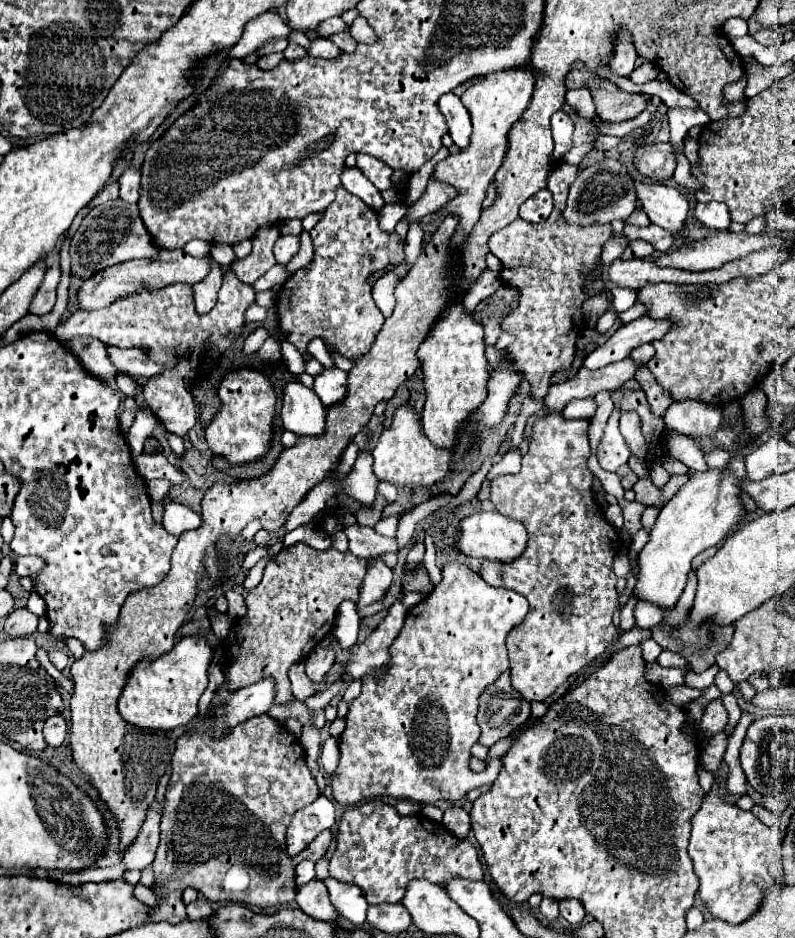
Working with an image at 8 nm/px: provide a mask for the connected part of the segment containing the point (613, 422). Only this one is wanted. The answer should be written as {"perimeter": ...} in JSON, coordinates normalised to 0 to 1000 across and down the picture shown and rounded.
{"perimeter":[[[772,436],[762,457],[760,457],[760,464],[755,468],[755,474],[752,474],[752,494],[757,500],[762,502],[775,502],[780,496],[785,496],[790,489],[792,489],[792,479],[777,457],[777,438]]]}

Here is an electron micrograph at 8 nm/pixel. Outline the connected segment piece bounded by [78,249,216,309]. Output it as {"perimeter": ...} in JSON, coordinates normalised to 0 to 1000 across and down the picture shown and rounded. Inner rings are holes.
{"perimeter":[[[204,265],[204,270],[199,270],[199,274],[158,278],[153,283],[143,283],[128,291],[121,291],[116,297],[108,297],[98,312],[98,323],[103,329],[126,329],[126,327],[133,327],[133,325],[141,325],[143,321],[148,321],[148,317],[161,317],[169,312],[189,310],[189,308],[204,308],[216,302],[244,304],[264,291],[267,280],[272,280],[272,278],[264,272],[242,274],[242,272],[231,270],[231,265],[216,265],[216,268]]]}

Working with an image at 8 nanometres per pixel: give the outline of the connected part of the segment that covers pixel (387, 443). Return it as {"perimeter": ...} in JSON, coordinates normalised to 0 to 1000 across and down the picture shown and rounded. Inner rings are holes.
{"perimeter":[[[516,430],[498,438],[493,455],[478,464],[478,468],[468,481],[473,509],[478,513],[496,515],[501,519],[501,523],[508,523],[513,528],[523,519],[543,519],[551,513],[556,513],[558,506],[566,502],[569,485],[571,483],[566,483],[561,479],[551,479],[551,477],[541,474],[541,470],[536,468],[536,464],[531,459],[528,447],[523,445],[523,438],[516,434]]]}

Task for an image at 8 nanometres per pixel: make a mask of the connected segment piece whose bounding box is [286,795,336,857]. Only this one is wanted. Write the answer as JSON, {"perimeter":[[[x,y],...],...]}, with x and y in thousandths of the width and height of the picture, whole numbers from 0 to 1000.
{"perimeter":[[[400,850],[395,856],[375,862],[367,871],[367,877],[362,880],[362,888],[360,888],[360,907],[362,914],[372,914],[375,909],[380,909],[380,905],[385,905],[385,901],[390,897],[395,897],[395,892],[400,892],[400,888],[418,884],[420,880],[420,858],[413,850]]]}

